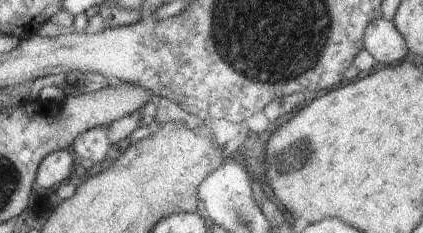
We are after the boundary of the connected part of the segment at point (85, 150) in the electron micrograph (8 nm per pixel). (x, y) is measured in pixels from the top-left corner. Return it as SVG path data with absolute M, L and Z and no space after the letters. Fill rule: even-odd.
M108 125L94 126L79 134L70 146L76 161L90 160L92 164L99 164L104 160L112 142L108 140Z

